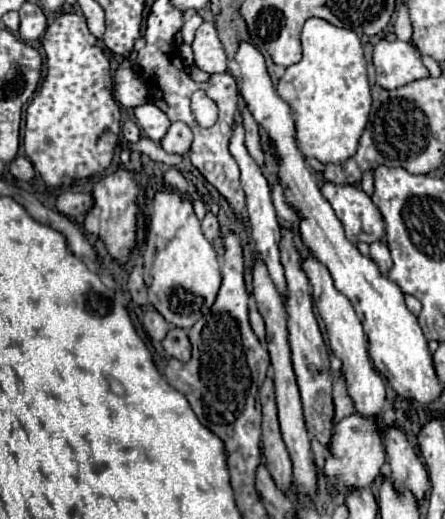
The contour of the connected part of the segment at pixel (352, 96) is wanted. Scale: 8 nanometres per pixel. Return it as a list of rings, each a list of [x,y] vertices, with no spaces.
[[[312,17],[304,23],[301,32],[301,47],[304,51],[302,61],[288,67],[284,77],[280,79],[276,91],[290,105],[294,127],[296,127],[296,143],[304,157],[314,157],[320,163],[344,163],[348,157],[356,153],[358,141],[364,133],[370,115],[370,85],[366,77],[366,59],[362,51],[360,37],[352,29],[340,29],[324,19]]]

